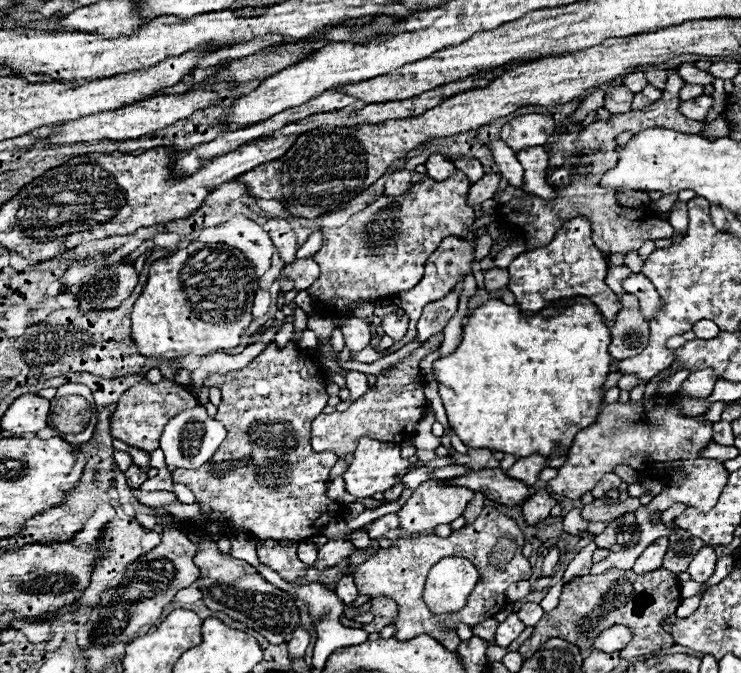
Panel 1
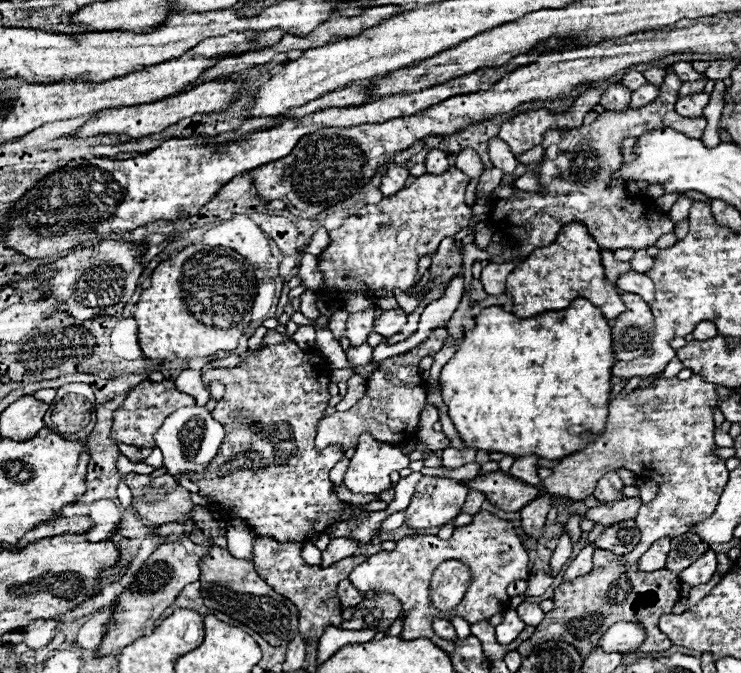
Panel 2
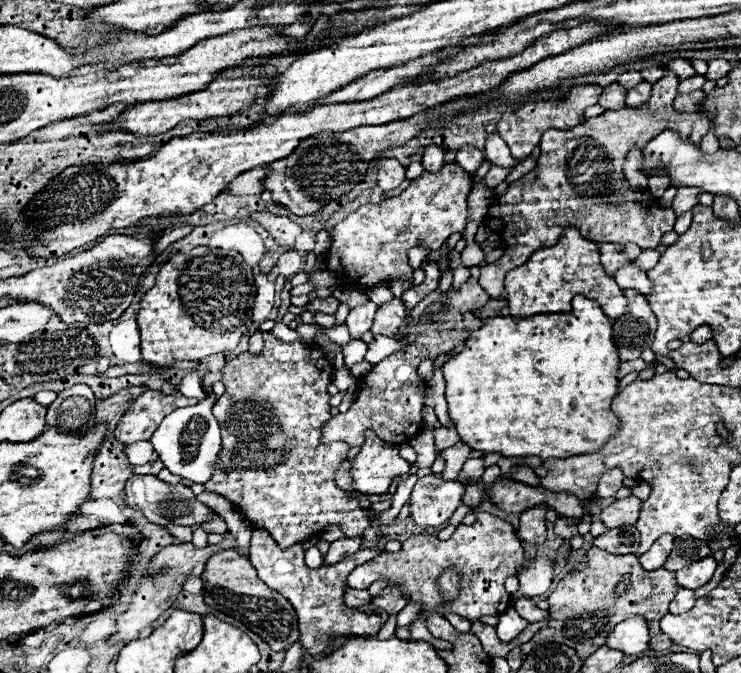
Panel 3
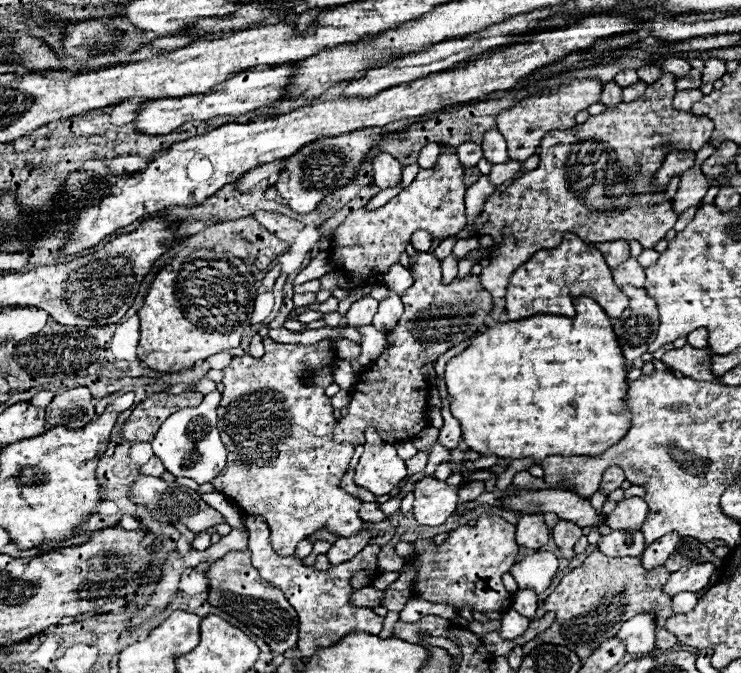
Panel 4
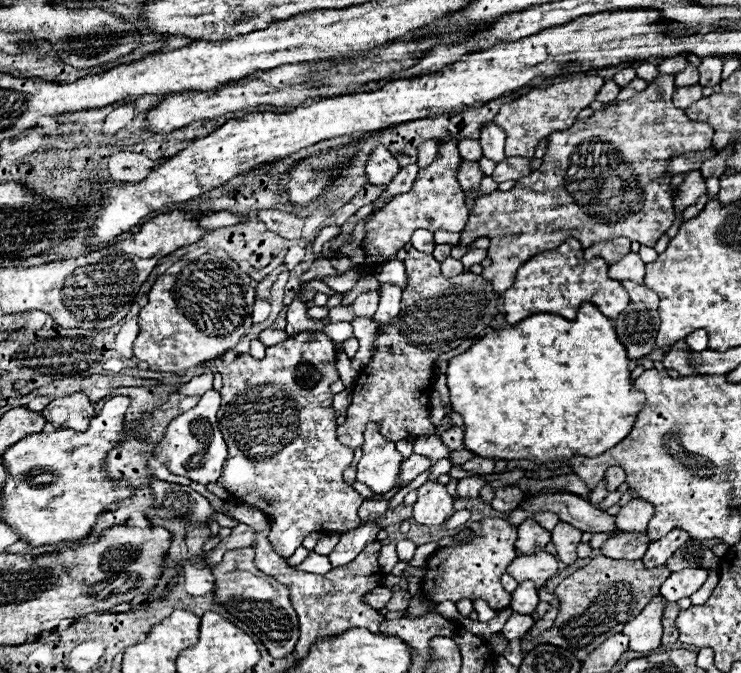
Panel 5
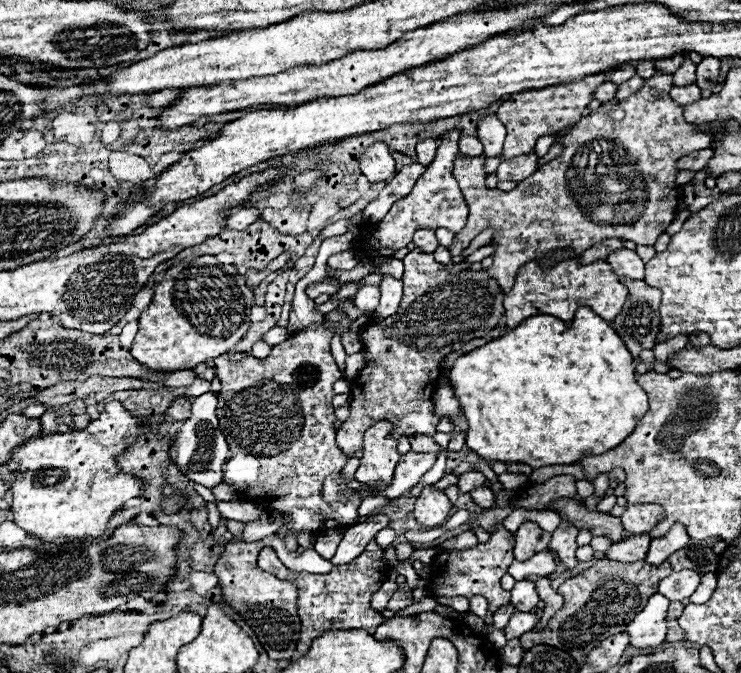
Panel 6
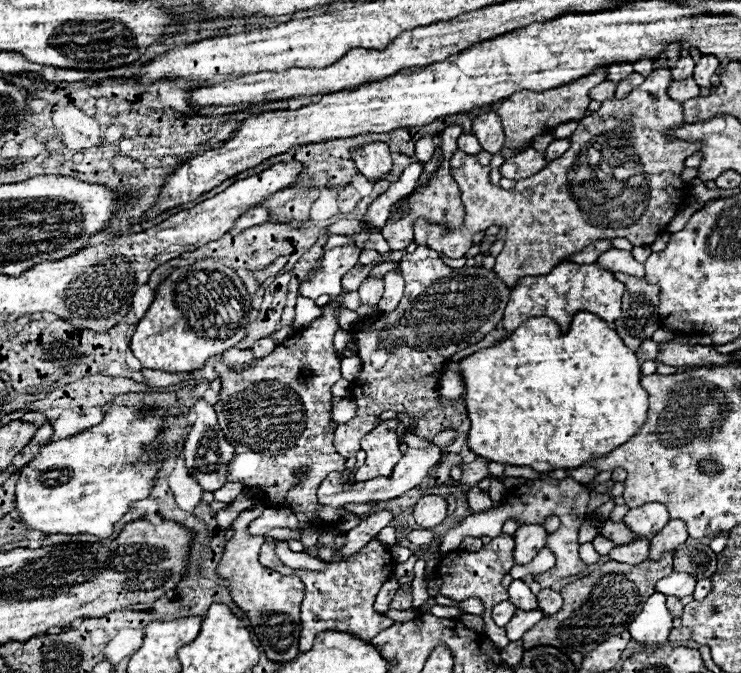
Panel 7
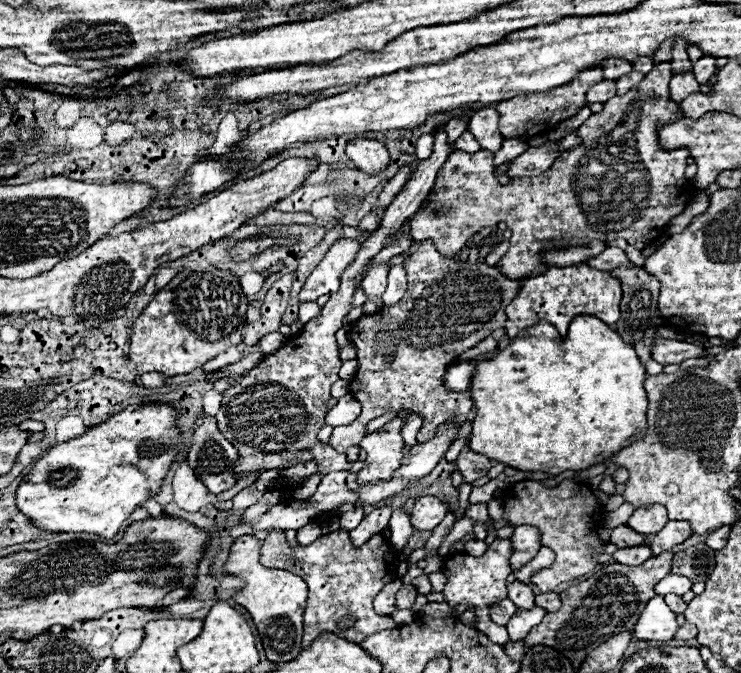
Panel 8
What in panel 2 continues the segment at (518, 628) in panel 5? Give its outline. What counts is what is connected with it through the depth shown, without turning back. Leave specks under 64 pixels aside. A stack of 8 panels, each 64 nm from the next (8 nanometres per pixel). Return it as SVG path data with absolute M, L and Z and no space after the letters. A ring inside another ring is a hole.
M508 610L504 620L496 626L496 640L498 640L498 644L502 644L502 646L510 644L524 630L524 626L526 624L518 618L518 614L514 610Z

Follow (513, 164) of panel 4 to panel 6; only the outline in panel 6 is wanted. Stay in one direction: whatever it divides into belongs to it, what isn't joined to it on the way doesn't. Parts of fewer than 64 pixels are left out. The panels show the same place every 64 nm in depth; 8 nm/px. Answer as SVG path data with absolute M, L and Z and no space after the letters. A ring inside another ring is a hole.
M528 154L528 156L516 156L516 158L510 158L510 160L502 160L496 174L498 174L498 180L520 182L536 170L538 170L538 156Z

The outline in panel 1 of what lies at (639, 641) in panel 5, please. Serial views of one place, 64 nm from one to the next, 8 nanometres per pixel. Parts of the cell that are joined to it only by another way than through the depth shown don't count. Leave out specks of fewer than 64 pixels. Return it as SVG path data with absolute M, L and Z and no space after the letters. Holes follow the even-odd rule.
M620 624L600 632L592 644L594 650L602 650L602 652L620 652L628 646L628 642L632 640L632 632Z

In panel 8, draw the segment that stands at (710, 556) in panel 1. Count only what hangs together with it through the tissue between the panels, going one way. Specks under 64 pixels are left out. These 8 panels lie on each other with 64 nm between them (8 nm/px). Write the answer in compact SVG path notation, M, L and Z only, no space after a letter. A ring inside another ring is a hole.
M668 574L666 578L662 578L656 584L656 594L676 594L676 596L684 596L686 592L692 590L692 580L688 580L686 576L680 574Z

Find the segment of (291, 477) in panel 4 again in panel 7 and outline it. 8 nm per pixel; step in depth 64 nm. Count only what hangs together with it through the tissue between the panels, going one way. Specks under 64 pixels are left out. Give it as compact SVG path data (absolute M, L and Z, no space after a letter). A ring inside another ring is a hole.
M324 306L322 308L322 316L318 320L314 320L310 326L306 326L304 330L300 330L298 334L294 334L292 338L284 340L282 344L278 344L274 348L272 354L268 354L266 358L258 358L254 362L250 362L244 370L232 370L224 364L218 364L216 366L216 372L220 374L220 380L222 380L222 390L218 394L218 404L216 404L216 414L218 414L218 424L226 436L226 440L234 446L234 460L228 464L228 482L240 482L244 484L244 488L254 488L254 490L260 490L258 494L262 496L262 504L264 506L282 506L282 508L290 508L296 512L296 518L298 518L298 528L322 528L322 526L328 526L328 524L338 524L342 522L350 512L344 508L344 506L322 506L316 498L316 490L320 486L320 482L330 474L330 472L344 472L344 462L346 458L340 456L334 446L332 446L332 440L334 440L334 428L332 428L332 420L330 420L330 410L332 410L332 392L330 388L334 386L336 380L340 380L340 360L332 348L332 338L336 334L336 330L340 328L338 326L338 320L334 318L334 312L338 308L330 308L330 306Z

